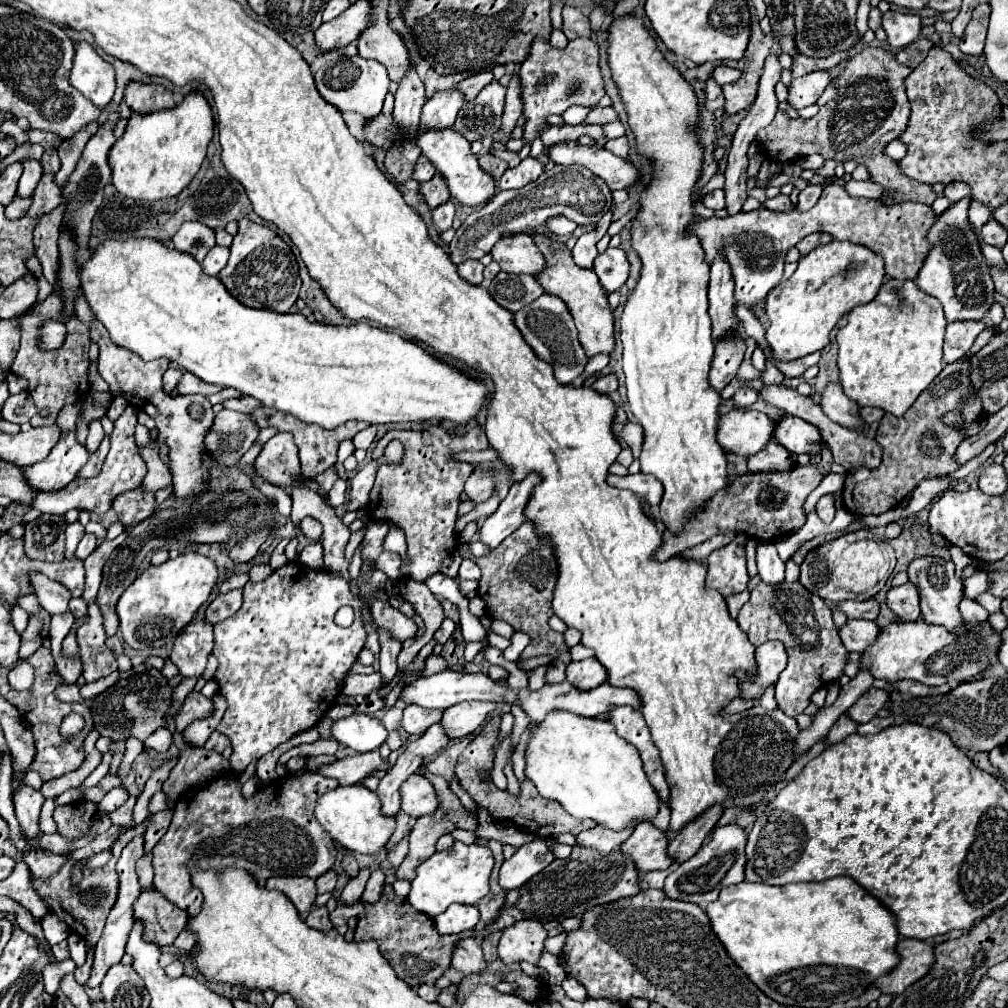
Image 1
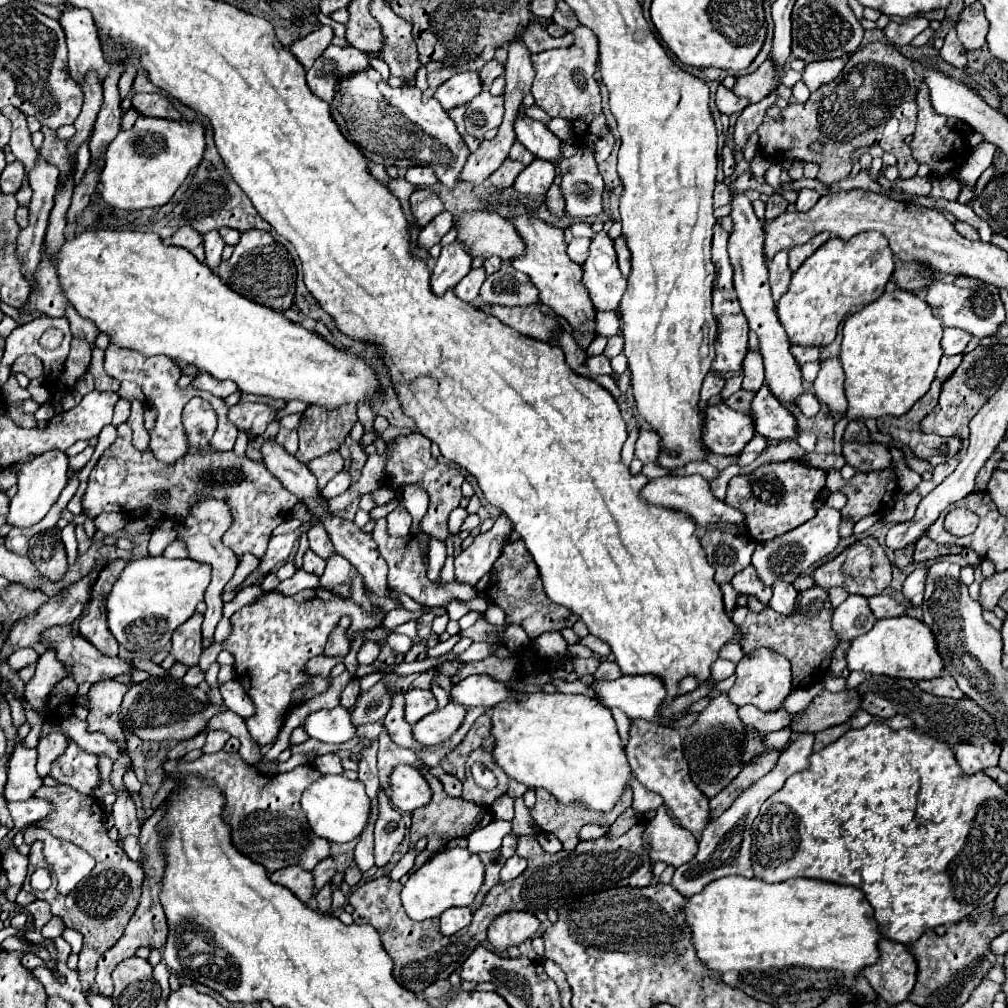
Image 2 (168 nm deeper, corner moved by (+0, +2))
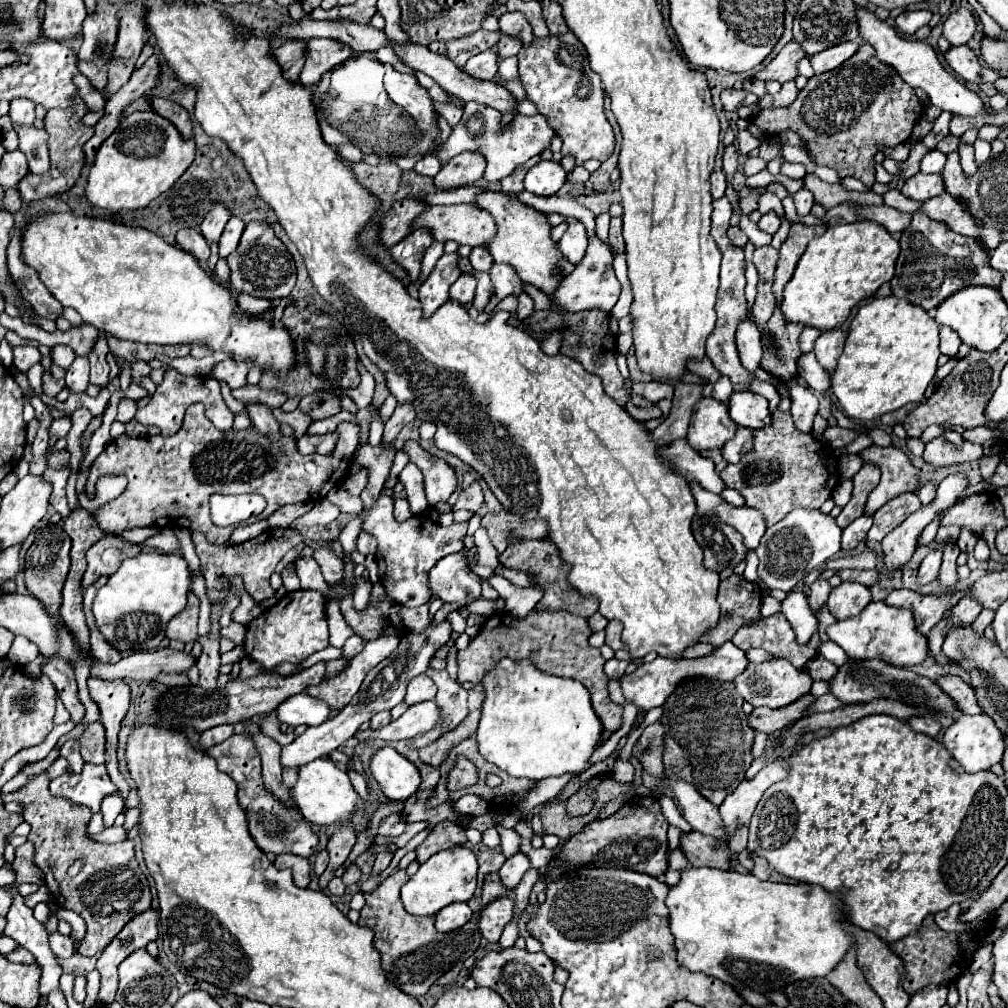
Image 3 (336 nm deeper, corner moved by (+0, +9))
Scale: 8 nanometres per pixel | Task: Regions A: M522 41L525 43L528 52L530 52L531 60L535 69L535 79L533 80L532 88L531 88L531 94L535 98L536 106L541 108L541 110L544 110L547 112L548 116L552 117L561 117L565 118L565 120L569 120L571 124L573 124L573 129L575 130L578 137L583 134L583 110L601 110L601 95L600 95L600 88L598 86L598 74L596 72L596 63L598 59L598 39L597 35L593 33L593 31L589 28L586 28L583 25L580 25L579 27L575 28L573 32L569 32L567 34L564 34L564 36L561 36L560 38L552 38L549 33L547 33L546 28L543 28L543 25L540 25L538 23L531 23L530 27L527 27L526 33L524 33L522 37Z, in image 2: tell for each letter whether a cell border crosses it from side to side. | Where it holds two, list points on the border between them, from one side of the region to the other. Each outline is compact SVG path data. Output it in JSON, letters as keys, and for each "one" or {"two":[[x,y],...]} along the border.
{"A":{"two":[[572,33],[573,41],[570,46],[546,49],[532,55]]}}

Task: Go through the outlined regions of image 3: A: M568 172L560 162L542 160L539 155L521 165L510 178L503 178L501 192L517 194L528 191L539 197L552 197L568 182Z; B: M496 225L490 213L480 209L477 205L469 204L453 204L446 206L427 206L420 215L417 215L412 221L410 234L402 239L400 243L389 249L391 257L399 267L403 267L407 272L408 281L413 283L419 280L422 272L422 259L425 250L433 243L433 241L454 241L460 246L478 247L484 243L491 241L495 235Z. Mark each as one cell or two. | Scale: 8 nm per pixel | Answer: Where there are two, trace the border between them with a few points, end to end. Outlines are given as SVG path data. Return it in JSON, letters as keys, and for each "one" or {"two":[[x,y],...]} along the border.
{"A":{"two":[[541,161],[536,163],[524,175],[524,189]]},"B":{"two":[[410,232],[423,227],[434,240]]}}

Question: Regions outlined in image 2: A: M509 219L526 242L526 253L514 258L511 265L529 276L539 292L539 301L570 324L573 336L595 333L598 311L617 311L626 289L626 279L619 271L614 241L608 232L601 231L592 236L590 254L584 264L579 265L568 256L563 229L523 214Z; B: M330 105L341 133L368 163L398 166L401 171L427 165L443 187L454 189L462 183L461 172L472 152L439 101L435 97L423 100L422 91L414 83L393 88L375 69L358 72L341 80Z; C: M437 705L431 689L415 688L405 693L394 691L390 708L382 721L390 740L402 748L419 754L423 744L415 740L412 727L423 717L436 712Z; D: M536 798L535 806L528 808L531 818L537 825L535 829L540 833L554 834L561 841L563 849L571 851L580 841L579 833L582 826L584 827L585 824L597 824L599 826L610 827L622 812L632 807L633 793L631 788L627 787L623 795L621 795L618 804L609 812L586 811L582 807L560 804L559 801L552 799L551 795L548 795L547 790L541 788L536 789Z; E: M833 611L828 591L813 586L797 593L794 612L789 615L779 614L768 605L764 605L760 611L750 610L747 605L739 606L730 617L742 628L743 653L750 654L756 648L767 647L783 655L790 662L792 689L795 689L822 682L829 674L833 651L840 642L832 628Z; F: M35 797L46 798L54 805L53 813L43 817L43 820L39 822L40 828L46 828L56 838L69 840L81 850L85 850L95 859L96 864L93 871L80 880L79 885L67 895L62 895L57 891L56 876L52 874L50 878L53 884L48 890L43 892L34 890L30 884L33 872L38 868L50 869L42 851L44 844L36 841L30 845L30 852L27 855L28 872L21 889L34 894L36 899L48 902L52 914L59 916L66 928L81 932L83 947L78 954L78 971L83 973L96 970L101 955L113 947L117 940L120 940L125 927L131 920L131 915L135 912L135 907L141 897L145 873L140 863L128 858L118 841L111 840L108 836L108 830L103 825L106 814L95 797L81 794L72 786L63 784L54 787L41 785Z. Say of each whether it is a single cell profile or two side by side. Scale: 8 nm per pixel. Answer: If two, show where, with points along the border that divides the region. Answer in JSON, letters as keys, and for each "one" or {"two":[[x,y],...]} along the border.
{"A":{"two":[[582,265],[581,282],[588,292],[590,302],[598,310]]},"B":"one","C":{"two":[[404,693],[403,716],[411,727]]},"D":"one","E":"one","F":"one"}

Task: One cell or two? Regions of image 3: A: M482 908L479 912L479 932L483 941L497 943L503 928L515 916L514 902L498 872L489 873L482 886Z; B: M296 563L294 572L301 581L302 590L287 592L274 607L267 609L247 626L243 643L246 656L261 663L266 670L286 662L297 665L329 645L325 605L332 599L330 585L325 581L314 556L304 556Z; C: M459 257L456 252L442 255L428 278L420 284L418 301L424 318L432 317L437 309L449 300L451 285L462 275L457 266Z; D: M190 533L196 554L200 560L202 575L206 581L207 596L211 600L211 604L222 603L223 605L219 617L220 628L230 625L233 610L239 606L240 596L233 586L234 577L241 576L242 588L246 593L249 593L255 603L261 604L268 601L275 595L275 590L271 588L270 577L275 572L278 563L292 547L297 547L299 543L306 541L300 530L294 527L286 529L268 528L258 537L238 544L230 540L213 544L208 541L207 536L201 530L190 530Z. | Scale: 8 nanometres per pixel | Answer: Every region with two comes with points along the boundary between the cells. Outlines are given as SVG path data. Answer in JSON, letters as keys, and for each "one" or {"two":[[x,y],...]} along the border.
{"A":{"two":[[509,895],[495,897],[482,906]]},"B":{"two":[[302,590],[311,589],[318,591],[327,600]]},"C":"one","D":"one"}

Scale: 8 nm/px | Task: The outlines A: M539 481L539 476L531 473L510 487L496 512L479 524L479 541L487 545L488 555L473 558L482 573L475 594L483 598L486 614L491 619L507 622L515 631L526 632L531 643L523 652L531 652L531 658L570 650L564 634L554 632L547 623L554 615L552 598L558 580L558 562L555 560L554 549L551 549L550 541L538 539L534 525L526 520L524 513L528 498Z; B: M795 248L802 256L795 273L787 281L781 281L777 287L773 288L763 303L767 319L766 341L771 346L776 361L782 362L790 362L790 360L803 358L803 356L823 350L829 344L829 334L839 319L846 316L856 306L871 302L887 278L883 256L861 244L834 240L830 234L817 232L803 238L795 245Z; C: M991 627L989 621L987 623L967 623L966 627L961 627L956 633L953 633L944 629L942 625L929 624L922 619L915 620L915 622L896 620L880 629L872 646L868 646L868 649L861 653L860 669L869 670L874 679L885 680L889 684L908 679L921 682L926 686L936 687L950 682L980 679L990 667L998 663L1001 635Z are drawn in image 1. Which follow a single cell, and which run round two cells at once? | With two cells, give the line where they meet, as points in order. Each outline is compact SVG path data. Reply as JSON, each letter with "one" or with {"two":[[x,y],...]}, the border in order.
{"A":{"two":[[526,521],[507,536],[489,552]]},"B":{"two":[[833,240],[815,247],[802,256]]},"C":"one"}

